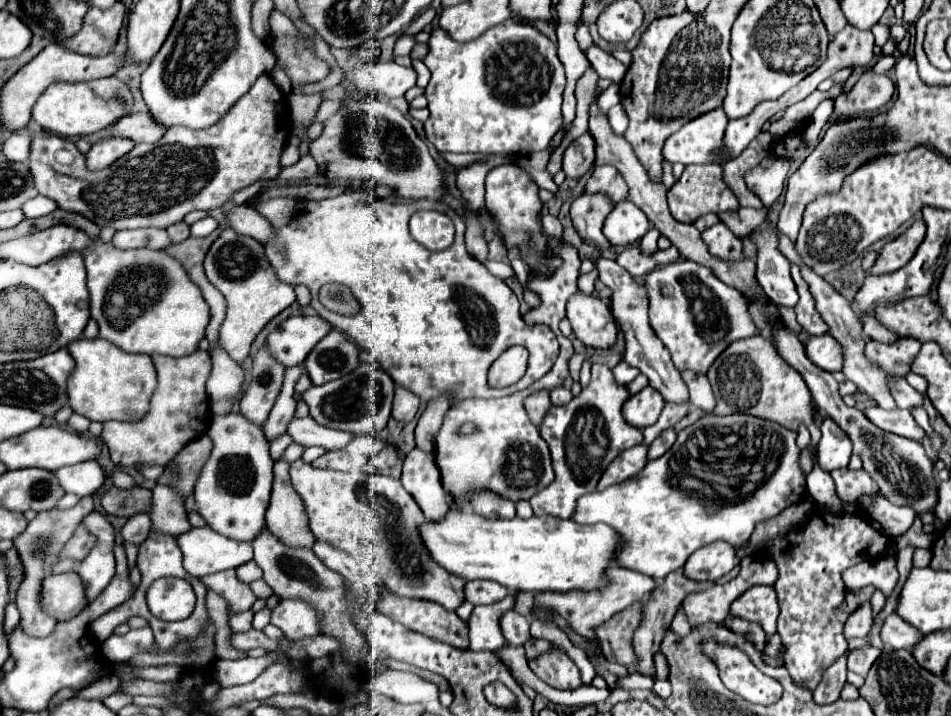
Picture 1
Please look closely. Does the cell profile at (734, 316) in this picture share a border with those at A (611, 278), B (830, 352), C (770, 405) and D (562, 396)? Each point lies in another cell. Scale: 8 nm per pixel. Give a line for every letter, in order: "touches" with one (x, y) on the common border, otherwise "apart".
A: touches (655, 332)
B: apart
C: touches (728, 346)
D: apart

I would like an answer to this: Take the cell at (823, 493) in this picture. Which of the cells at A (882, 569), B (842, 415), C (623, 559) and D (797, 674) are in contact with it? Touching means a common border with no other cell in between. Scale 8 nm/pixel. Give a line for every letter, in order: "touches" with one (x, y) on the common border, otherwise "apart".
A: apart
B: apart
C: touches (806, 486)
D: touches (837, 495)

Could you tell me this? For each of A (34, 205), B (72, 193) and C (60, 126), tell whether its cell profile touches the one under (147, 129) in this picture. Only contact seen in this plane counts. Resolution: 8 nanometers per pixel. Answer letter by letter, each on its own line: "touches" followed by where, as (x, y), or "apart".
A: apart
B: touches (152, 142)
C: touches (120, 118)

